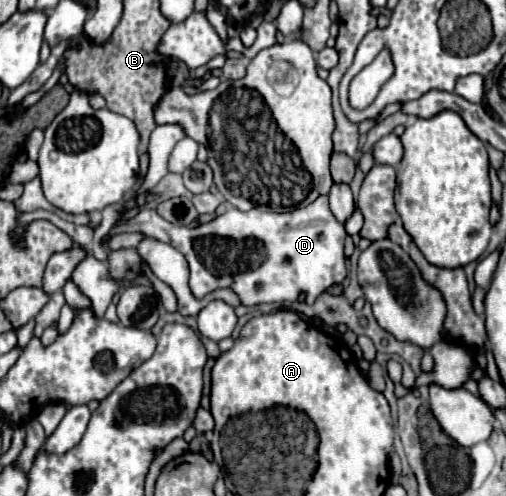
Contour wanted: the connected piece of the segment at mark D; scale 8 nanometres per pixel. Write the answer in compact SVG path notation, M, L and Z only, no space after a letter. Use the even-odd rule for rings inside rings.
M320 195L314 203L302 207L302 209L294 209L290 213L264 213L260 209L250 209L250 211L240 211L236 207L228 209L226 213L214 217L212 221L204 223L204 225L196 225L196 227L184 227L184 225L174 225L174 223L168 223L166 219L162 219L156 211L150 211L150 209L144 209L140 211L138 215L134 215L132 219L128 221L116 221L114 227L110 229L110 233L106 235L106 239L110 235L118 235L118 233L132 233L132 231L142 231L146 235L150 235L152 239L158 239L158 241L164 241L164 243L170 243L172 247L176 247L188 261L190 265L190 291L196 299L202 299L204 295L212 293L214 289L232 289L238 297L240 297L240 303L242 305L260 305L260 303L276 303L276 301L298 301L298 295L300 293L306 293L306 303L312 305L316 301L318 295L322 295L326 289L330 289L332 285L336 283L342 283L342 279L346 277L346 257L344 257L344 237L346 237L346 231L344 231L344 225L338 223L338 219L334 219L332 211L328 209L328 197L326 195Z

